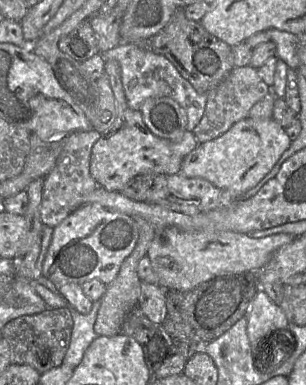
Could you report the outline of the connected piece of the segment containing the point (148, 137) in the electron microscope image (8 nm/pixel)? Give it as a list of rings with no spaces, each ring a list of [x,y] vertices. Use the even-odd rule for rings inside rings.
[[[116,60],[105,62],[105,73],[115,96],[116,116],[111,127],[93,145],[90,174],[98,186],[120,192],[134,177],[141,174],[177,174],[184,158],[198,145],[194,133],[186,130],[180,141],[171,141],[153,134],[146,126],[140,111],[131,109],[121,82],[120,65]]]

